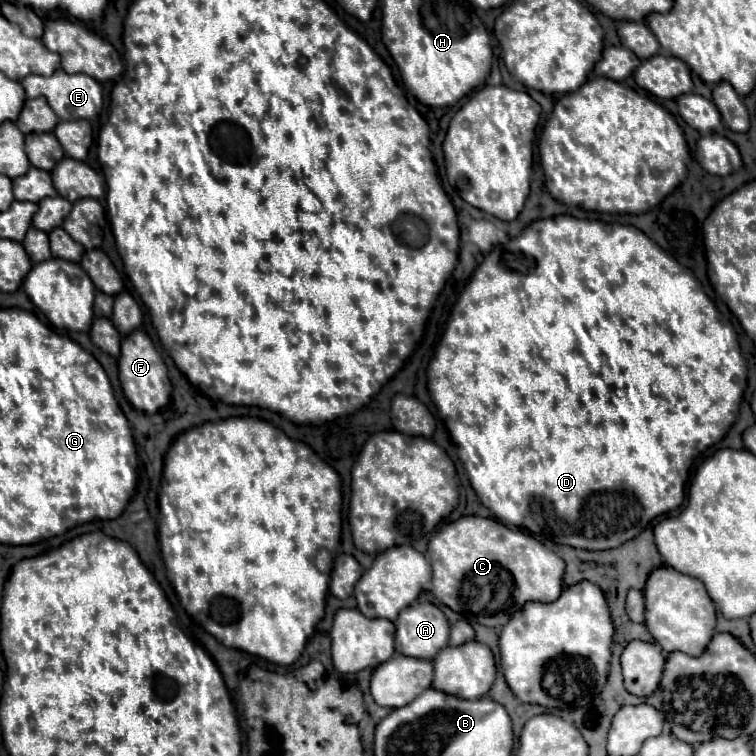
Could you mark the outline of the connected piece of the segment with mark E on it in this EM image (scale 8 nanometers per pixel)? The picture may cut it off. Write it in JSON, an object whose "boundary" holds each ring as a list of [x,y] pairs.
{"boundary":[[[57,69],[51,77],[43,77],[43,75],[27,75],[21,85],[25,87],[25,93],[29,99],[37,99],[37,97],[45,97],[49,107],[63,119],[93,119],[101,113],[103,107],[103,95],[101,95],[101,85],[83,73],[77,75],[69,75],[63,69]]]}

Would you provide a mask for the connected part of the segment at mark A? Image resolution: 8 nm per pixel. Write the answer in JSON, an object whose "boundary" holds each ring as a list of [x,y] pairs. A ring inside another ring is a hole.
{"boundary":[[[433,603],[411,605],[395,621],[395,651],[405,657],[431,661],[449,645],[449,623]]]}

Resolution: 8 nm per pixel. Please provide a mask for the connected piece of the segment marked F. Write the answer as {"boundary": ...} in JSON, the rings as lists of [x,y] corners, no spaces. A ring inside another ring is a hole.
{"boundary":[[[133,331],[133,335],[127,335],[121,343],[121,355],[119,355],[119,379],[125,397],[131,401],[131,405],[137,411],[153,415],[160,411],[170,402],[173,385],[167,377],[167,367],[153,347],[151,339],[143,331]],[[161,365],[163,365],[163,375],[161,375]]]}

